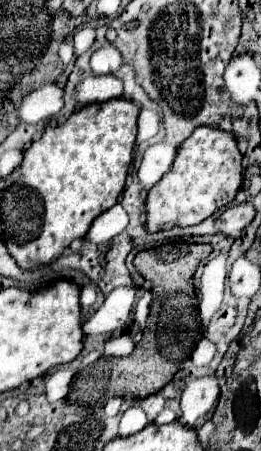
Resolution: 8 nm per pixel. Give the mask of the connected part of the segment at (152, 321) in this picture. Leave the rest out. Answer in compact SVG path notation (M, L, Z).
M171 244L143 250L135 256L135 268L151 282L151 312L143 330L141 342L131 356L109 358L101 356L95 364L79 370L79 404L95 406L115 396L145 398L159 392L171 382L183 360L191 356L197 342L203 336L203 326L197 310L197 296L193 286L193 274L203 258L211 254L209 244Z

